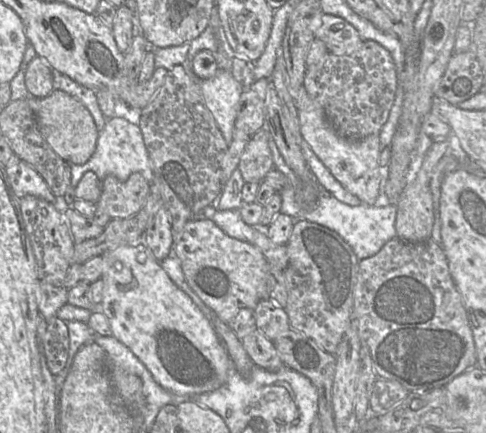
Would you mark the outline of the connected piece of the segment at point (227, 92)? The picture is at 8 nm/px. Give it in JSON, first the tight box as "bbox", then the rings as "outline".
{"bbox":[183,61,244,143],"outline":[[[191,61],[183,63],[190,79],[200,86],[207,108],[212,113],[226,143],[234,140],[233,132],[238,104],[244,90],[231,71],[218,69],[209,79],[200,79],[192,71]]]}

